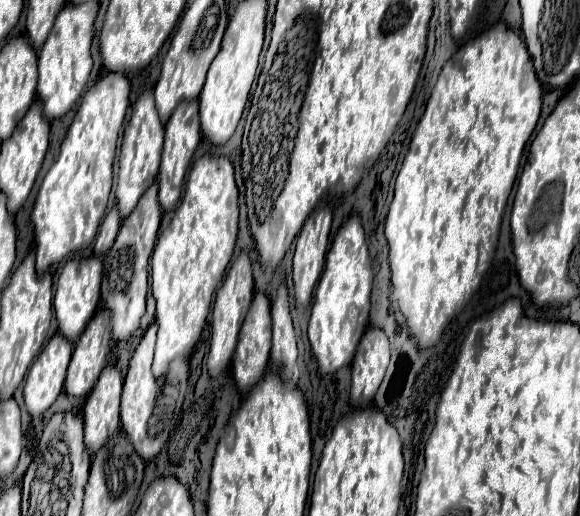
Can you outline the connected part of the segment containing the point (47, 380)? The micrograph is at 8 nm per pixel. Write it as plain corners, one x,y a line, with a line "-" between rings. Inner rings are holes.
57,332
29,368
23,396
31,416
41,416
61,394
71,354
73,344

